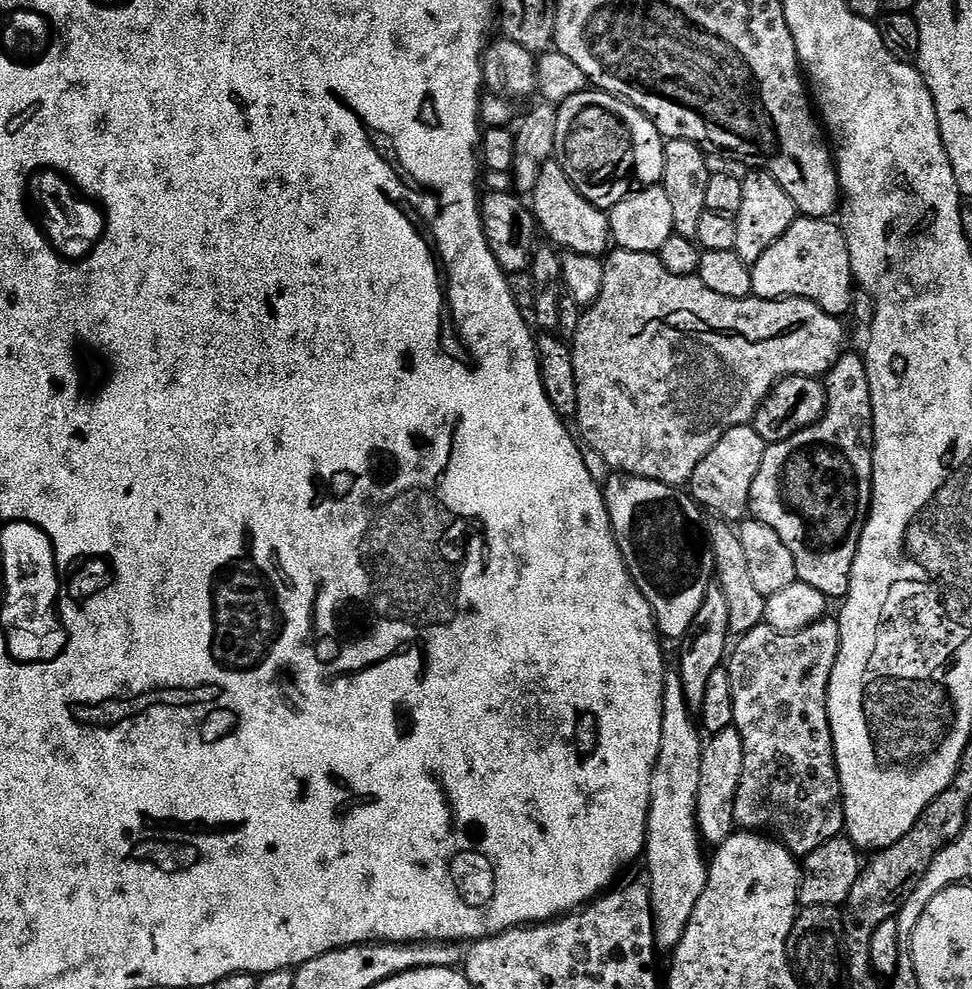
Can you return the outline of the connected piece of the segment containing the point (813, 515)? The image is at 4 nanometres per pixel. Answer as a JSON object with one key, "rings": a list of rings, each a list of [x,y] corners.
{"rings":[[[845,354],[826,374],[828,405],[818,422],[798,434],[765,447],[762,466],[750,490],[750,512],[770,530],[778,530],[778,538],[786,542],[794,554],[799,583],[814,586],[824,596],[843,598],[852,580],[854,558],[872,506],[872,447],[874,446],[874,410],[870,378],[866,374],[863,355]]]}

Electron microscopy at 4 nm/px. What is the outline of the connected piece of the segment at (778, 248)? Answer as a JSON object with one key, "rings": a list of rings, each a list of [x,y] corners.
{"rings":[[[798,218],[794,221],[790,230],[786,230],[786,234],[782,234],[782,238],[778,238],[778,242],[774,242],[774,246],[770,246],[770,250],[766,250],[766,254],[762,254],[762,258],[758,258],[758,262],[751,265],[752,295],[757,296],[759,300],[782,300],[785,298],[809,300],[822,310],[826,310],[826,314],[837,318],[844,318],[844,315],[847,317],[852,311],[854,291],[852,263],[843,227],[839,223],[832,223],[831,219]]]}

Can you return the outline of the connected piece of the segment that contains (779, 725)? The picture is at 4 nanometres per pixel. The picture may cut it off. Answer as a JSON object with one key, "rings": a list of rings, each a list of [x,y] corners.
{"rings":[[[839,619],[817,620],[816,623],[797,632],[779,632],[770,625],[761,623],[735,641],[734,647],[726,660],[726,667],[730,674],[730,686],[734,690],[734,718],[732,722],[738,730],[738,734],[742,734],[742,750],[744,751],[742,778],[734,802],[736,828],[740,830],[763,830],[765,833],[775,834],[797,858],[809,856],[811,852],[818,850],[818,846],[830,842],[844,832],[844,792],[840,788],[840,775],[836,769],[836,755],[834,754],[834,742],[832,741],[832,727],[828,717],[828,683],[830,682],[830,674],[834,670],[834,662],[838,658],[839,649]]]}

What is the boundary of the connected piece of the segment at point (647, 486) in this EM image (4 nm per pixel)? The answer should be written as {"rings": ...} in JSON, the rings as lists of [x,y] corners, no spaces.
{"rings":[[[613,471],[602,491],[612,523],[612,532],[634,582],[642,590],[646,602],[650,602],[661,637],[668,639],[669,636],[670,639],[676,640],[675,642],[683,641],[692,629],[694,618],[702,606],[702,598],[706,598],[706,590],[714,584],[715,556],[705,522],[703,524],[705,513],[687,491],[625,472]]]}

